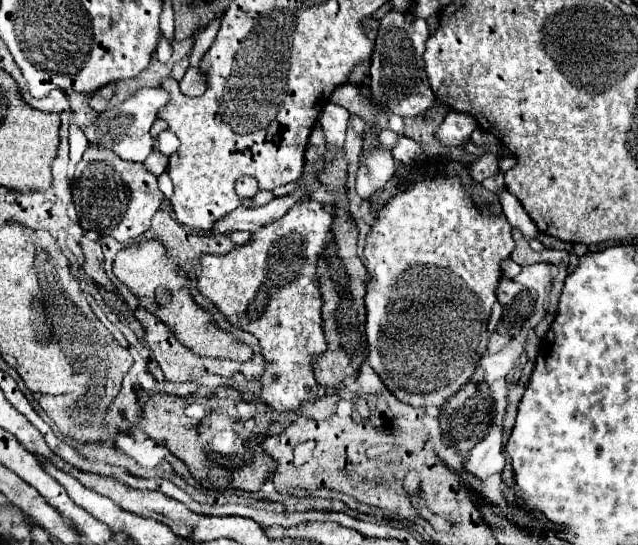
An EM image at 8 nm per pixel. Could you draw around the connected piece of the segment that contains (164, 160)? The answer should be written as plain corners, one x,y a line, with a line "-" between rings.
151,151
151,155
143,161
143,165
145,165
145,169
147,169
149,173
153,173
153,175
159,177
163,171
167,171
169,157
165,157
165,155
157,153
157,151

